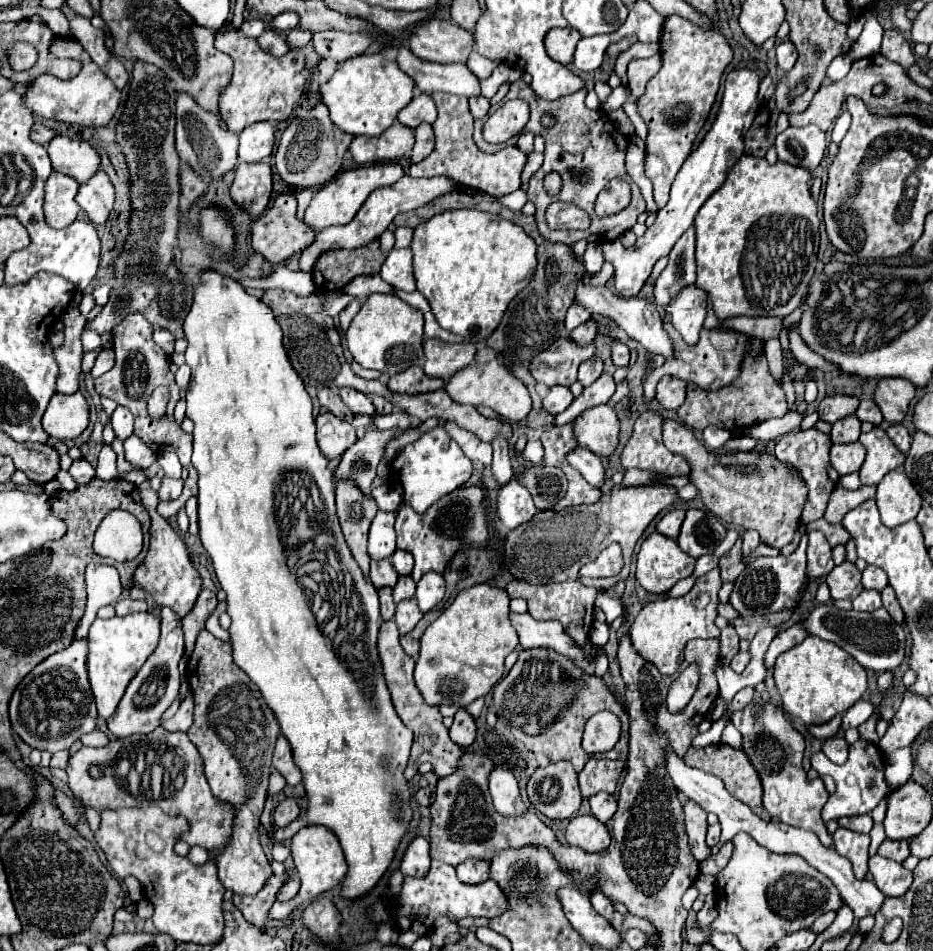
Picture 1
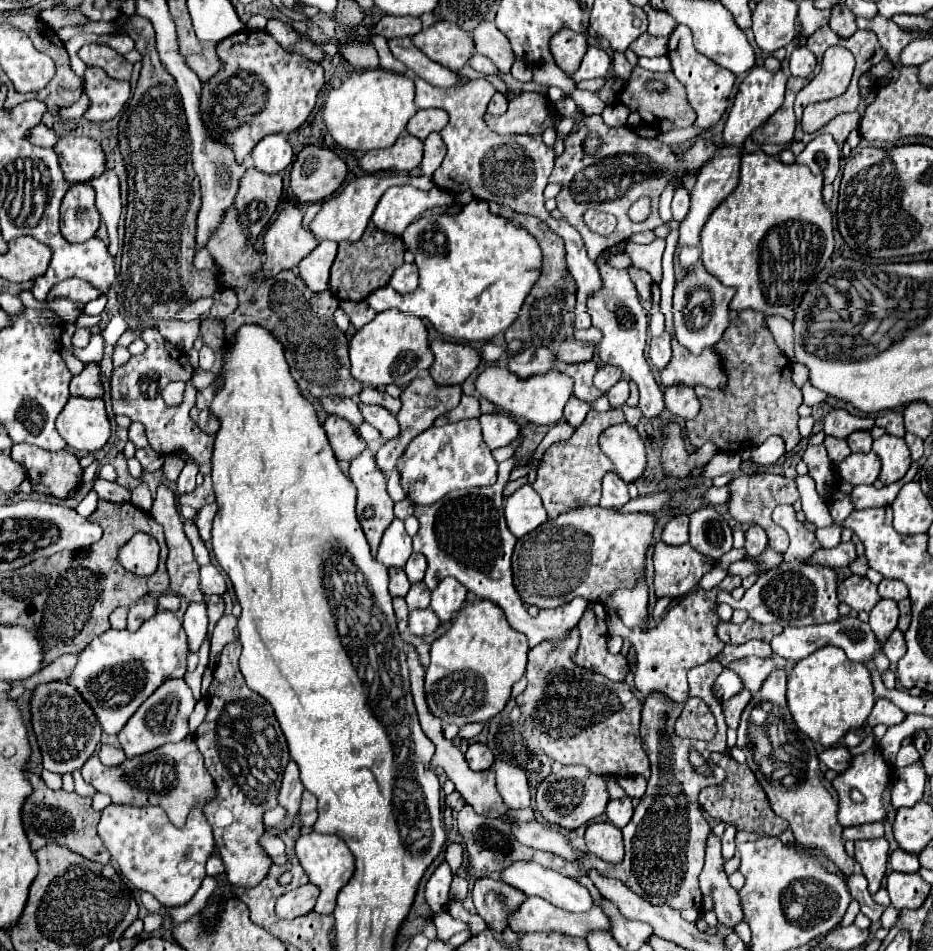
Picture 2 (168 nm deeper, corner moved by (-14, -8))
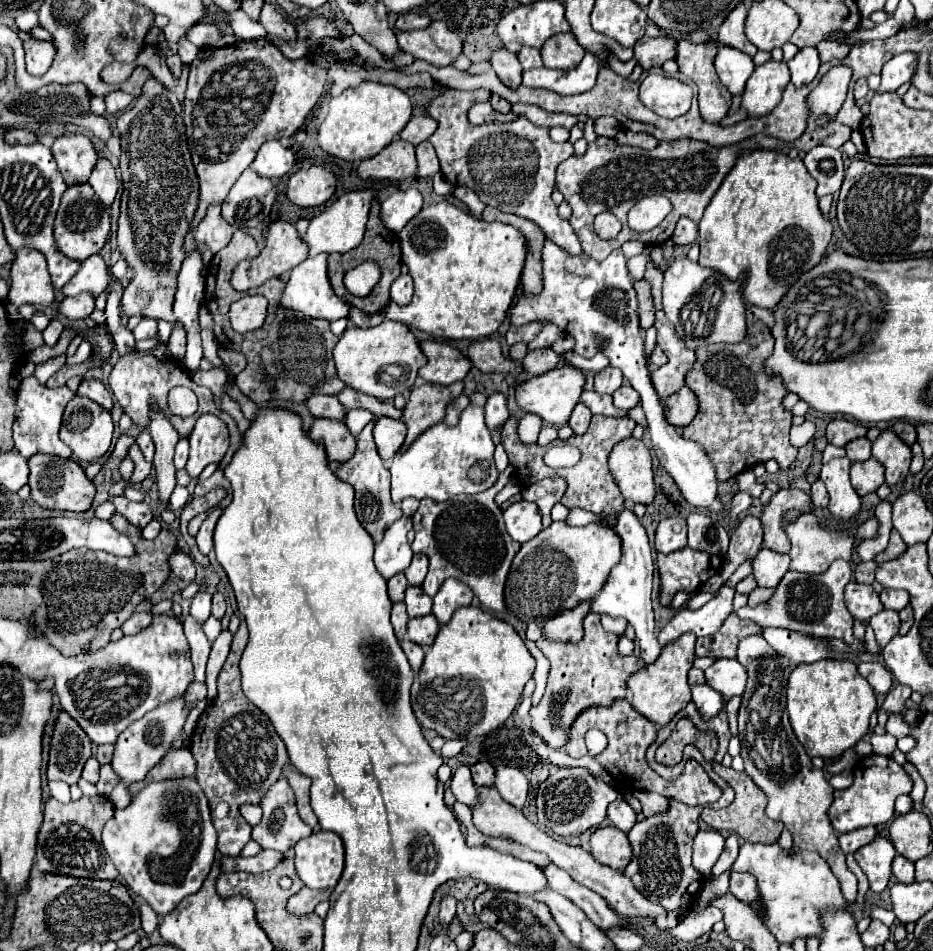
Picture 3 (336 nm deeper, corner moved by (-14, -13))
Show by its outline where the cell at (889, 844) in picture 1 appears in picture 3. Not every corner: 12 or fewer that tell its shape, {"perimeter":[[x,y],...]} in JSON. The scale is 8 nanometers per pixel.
{"perimeter":[[905,856],[893,860],[893,874],[899,882],[915,882],[915,866]]}

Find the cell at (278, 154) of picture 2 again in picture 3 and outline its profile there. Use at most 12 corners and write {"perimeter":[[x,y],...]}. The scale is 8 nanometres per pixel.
{"perimeter":[[279,140],[259,148],[251,168],[265,178],[281,178],[295,156]]}

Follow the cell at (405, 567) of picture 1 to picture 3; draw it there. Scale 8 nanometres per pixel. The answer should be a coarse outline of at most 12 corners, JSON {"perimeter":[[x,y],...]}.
{"perimeter":[[415,554],[405,570],[409,586],[427,576],[427,556]]}

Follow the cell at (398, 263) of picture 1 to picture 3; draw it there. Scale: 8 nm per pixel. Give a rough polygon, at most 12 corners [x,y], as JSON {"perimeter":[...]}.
{"perimeter":[[401,274],[391,284],[391,300],[409,304],[413,278]]}

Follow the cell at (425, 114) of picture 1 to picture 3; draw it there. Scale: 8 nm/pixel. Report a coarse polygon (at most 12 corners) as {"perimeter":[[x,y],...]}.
{"perimeter":[[413,116],[399,136],[413,146],[425,142],[437,122]]}

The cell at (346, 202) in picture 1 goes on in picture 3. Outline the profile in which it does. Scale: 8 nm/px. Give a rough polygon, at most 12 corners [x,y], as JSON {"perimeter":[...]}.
{"perimeter":[[377,190],[339,196],[307,228],[309,256],[363,240]]}

